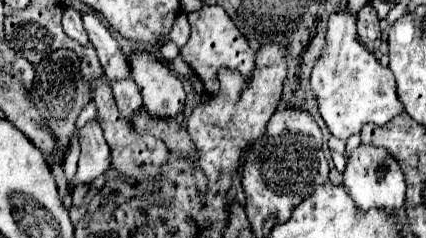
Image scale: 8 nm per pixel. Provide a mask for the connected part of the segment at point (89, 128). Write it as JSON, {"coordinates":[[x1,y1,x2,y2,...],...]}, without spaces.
{"coordinates":[[91,120,81,128,79,146,81,156,77,162,77,172,69,184,69,192,73,192,79,184,95,180,111,166,111,148,105,142,103,130,97,120]]}

